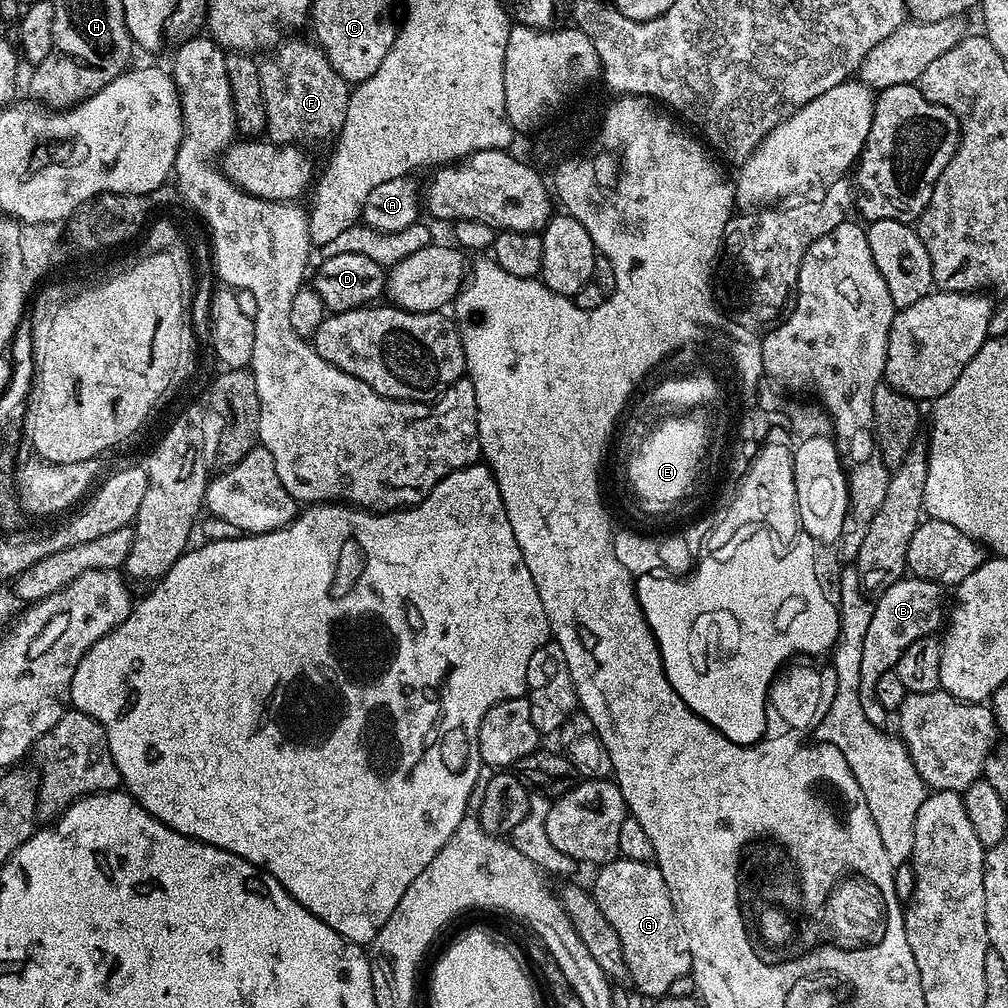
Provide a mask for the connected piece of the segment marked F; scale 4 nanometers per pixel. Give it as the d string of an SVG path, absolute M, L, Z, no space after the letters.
M281 39L259 61L262 98L268 108L269 125L281 132L288 142L324 140L335 137L346 122L350 85L334 70L319 44L304 40Z

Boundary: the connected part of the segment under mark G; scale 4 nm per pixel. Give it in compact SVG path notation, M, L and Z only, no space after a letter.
M617 858L603 865L596 876L594 895L602 914L606 914L606 922L614 926L614 934L622 942L622 954L626 958L626 966L632 975L632 984L647 998L659 998L668 994L673 981L692 971L692 955L688 942L680 930L680 923L672 905L670 894L666 890L666 878L662 878L659 868L652 862L634 862Z

